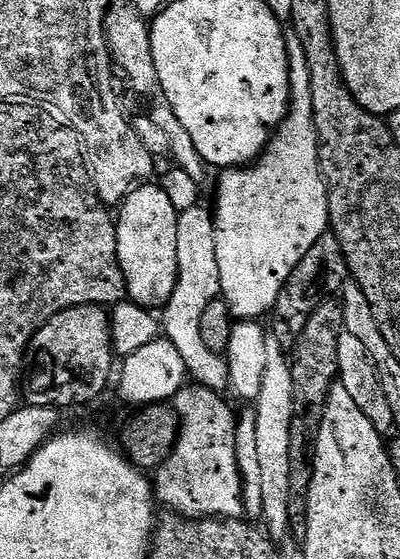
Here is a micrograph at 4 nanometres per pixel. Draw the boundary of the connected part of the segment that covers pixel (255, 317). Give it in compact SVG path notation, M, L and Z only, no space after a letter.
M293 29L286 31L286 52L288 53L288 81L290 82L290 107L286 110L286 115L282 118L282 123L270 136L270 144L266 150L258 156L257 160L247 164L242 168L225 168L219 175L218 191L216 193L216 209L214 208L214 236L216 237L216 263L220 270L220 292L230 307L233 318L238 321L258 321L263 317L269 316L276 305L276 297L280 297L280 289L292 277L292 269L304 261L304 253L320 241L320 237L327 234L330 225L330 195L326 191L326 179L322 175L322 166L318 163L318 134L316 133L316 121L312 113L312 80L308 73L308 57L304 57L304 45L302 39Z

